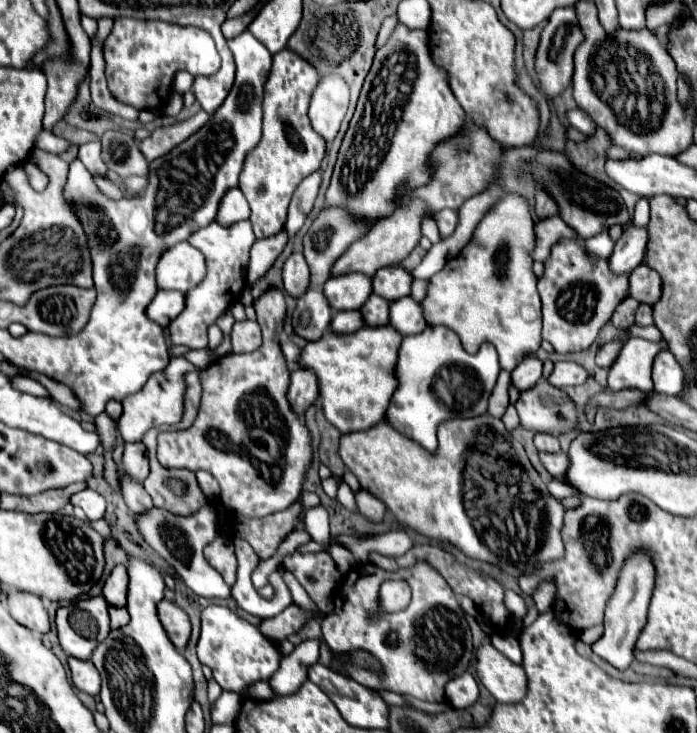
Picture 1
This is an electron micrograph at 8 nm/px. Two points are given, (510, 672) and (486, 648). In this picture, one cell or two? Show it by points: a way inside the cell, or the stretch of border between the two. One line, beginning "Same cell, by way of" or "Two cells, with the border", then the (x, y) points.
Same cell, by way of (501, 660)

